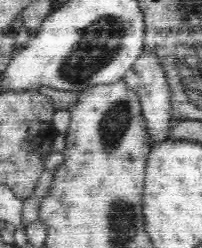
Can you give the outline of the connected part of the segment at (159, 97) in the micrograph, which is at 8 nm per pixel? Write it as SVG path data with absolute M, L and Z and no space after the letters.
M145 48L123 80L139 96L153 146L166 142L172 128L170 127L170 120L172 119L171 90L169 89L167 74L164 73L164 68L160 65L160 58L155 55L155 52L151 52L151 48L149 51Z

